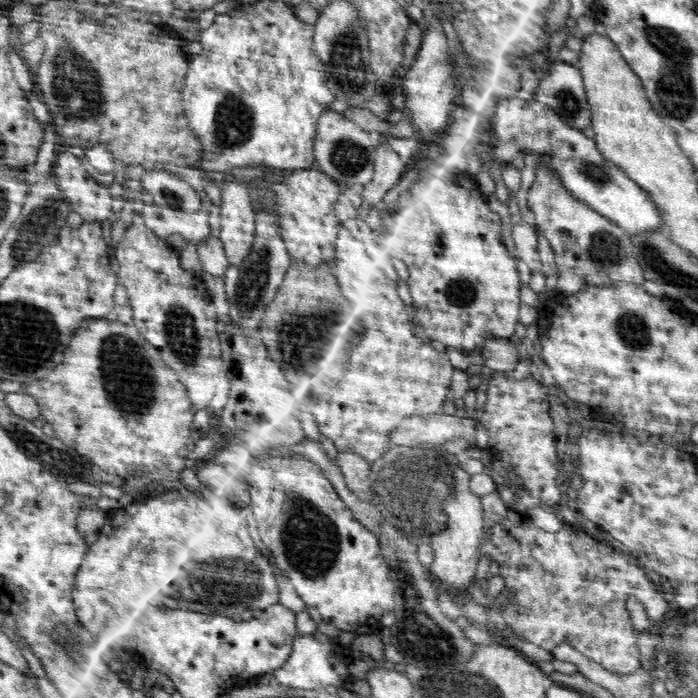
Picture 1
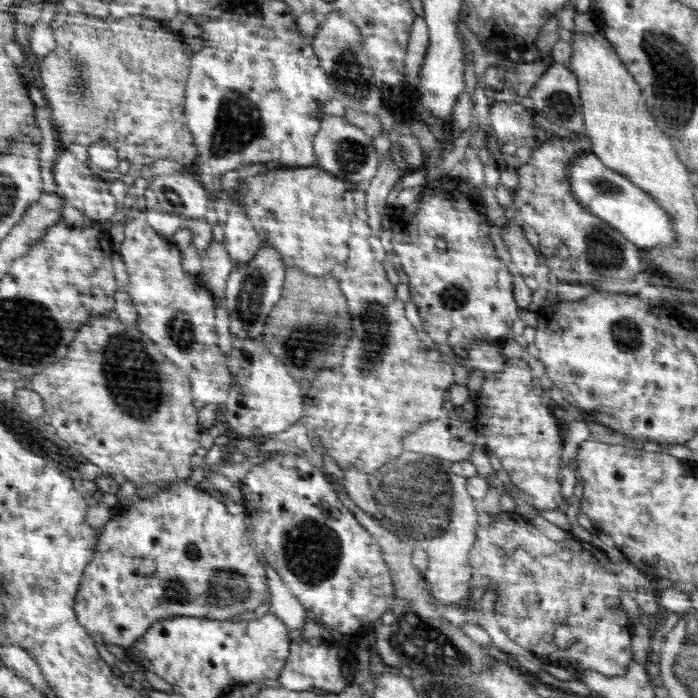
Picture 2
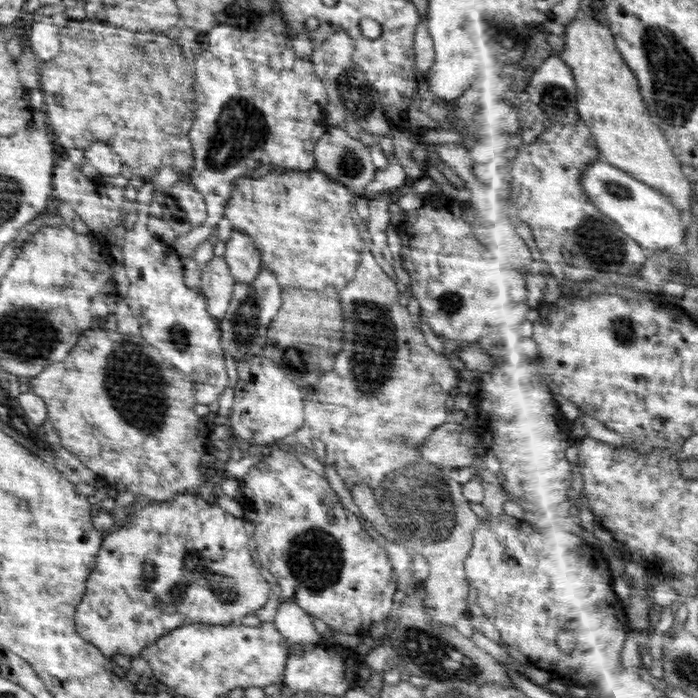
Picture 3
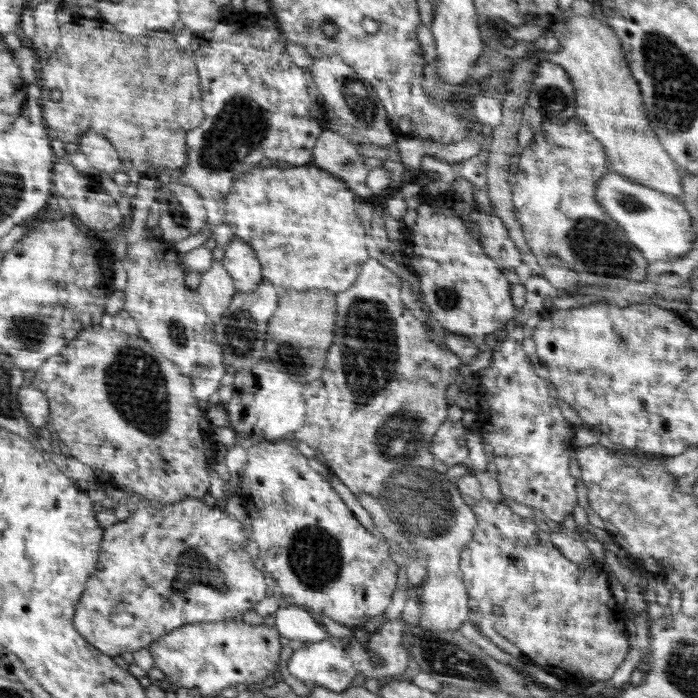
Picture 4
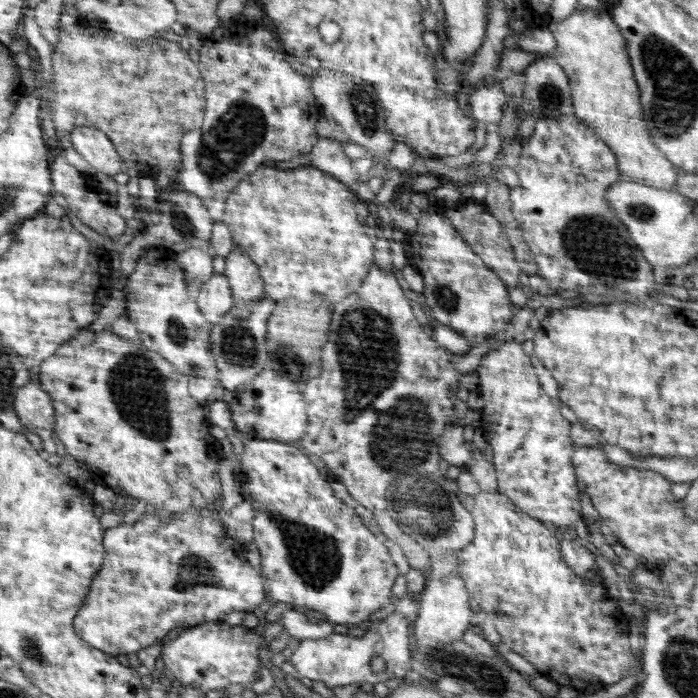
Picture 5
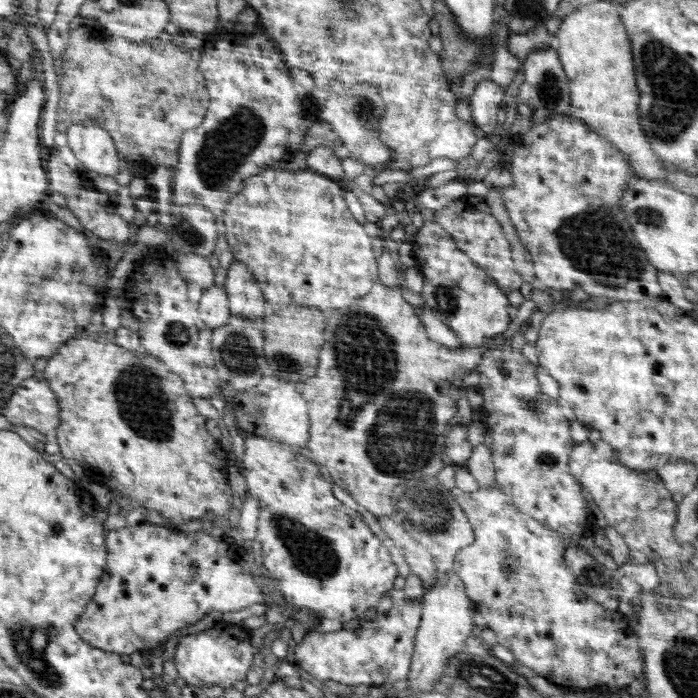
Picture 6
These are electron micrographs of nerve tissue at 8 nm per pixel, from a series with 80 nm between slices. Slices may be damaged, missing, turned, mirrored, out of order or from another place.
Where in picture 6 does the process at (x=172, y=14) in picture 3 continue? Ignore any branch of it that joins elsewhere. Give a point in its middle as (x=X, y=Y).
(x=136, y=19)

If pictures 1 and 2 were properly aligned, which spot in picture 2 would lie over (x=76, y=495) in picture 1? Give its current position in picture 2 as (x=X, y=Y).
(x=79, y=491)

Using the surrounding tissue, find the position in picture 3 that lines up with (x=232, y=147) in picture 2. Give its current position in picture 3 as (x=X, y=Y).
(x=233, y=152)

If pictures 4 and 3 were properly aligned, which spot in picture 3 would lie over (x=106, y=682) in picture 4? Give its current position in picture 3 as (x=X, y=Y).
(x=107, y=687)

